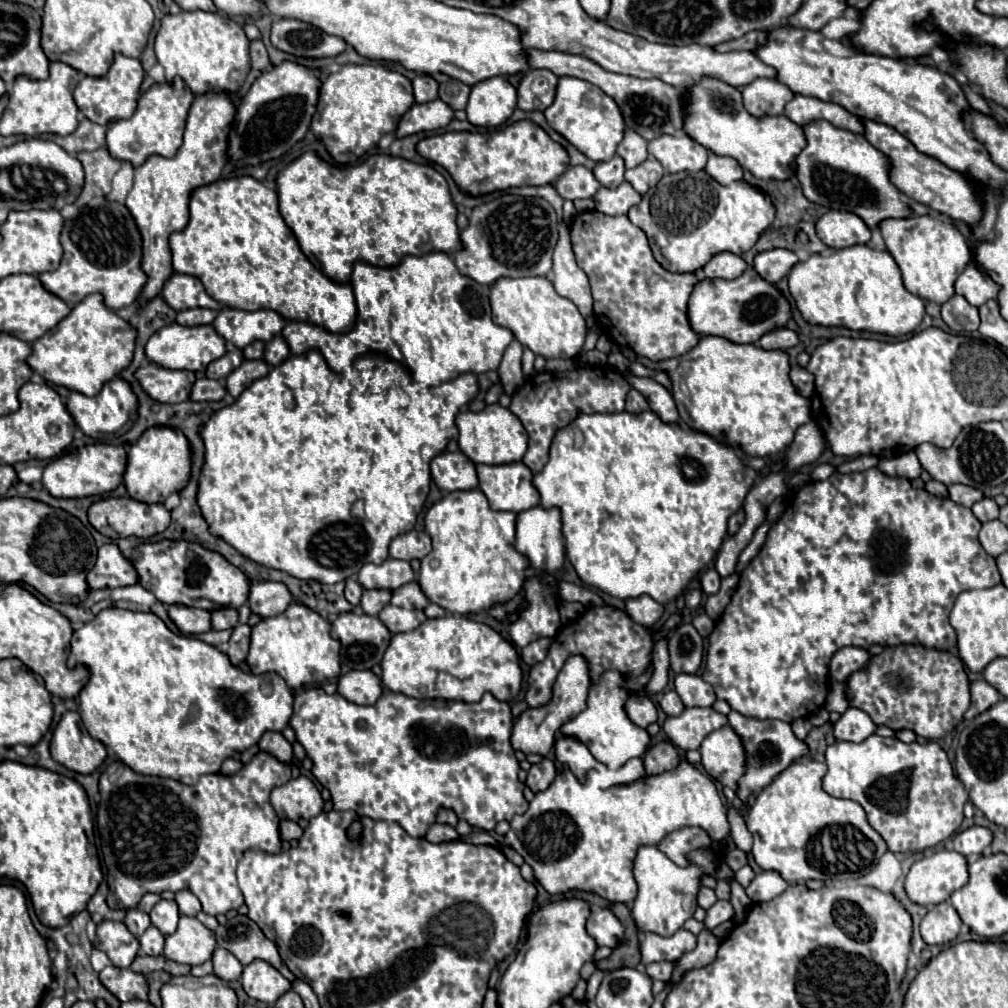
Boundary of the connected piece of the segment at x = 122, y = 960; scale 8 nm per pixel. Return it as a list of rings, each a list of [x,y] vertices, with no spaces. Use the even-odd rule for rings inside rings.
[[[104,920],[96,926],[96,938],[92,946],[106,952],[112,964],[118,968],[128,968],[140,948],[138,940],[128,932],[126,924],[112,920]]]

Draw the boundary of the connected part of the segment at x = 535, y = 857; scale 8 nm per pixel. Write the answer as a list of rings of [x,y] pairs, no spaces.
[[[680,760],[678,766],[668,772],[644,776],[632,784],[620,784],[606,790],[592,786],[590,778],[580,782],[568,768],[564,768],[546,790],[536,792],[530,808],[522,816],[514,816],[510,820],[510,828],[516,832],[516,836],[504,836],[504,842],[532,866],[536,880],[550,894],[564,894],[578,888],[590,890],[608,902],[632,902],[636,898],[632,868],[638,846],[658,844],[658,840],[662,840],[666,834],[686,826],[700,826],[712,840],[720,842],[730,834],[726,812],[728,806],[722,804],[714,782],[686,760]]]

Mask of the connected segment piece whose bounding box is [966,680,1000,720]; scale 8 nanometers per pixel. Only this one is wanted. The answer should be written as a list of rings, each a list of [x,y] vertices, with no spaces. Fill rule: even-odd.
[[[974,680],[970,684],[970,696],[972,696],[972,702],[970,702],[970,708],[966,710],[966,720],[972,720],[974,716],[982,714],[986,708],[990,708],[1000,700],[998,690],[986,684],[984,680]]]

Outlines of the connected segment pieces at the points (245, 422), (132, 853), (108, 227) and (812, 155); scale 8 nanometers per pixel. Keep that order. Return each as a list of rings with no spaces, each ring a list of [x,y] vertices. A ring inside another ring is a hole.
[[[310,350],[308,354],[302,354],[302,356],[290,356],[280,366],[274,366],[264,378],[256,380],[250,388],[246,388],[246,392],[242,392],[234,404],[224,406],[222,410],[214,412],[208,418],[208,422],[202,424],[200,438],[204,442],[206,454],[204,454],[204,466],[200,470],[200,480],[198,480],[196,504],[204,516],[210,532],[216,538],[222,538],[224,542],[228,542],[232,548],[236,548],[244,558],[250,558],[264,568],[282,570],[300,580],[318,580],[322,584],[342,582],[348,576],[356,574],[364,564],[368,564],[368,562],[380,564],[382,560],[386,560],[390,542],[396,536],[410,532],[414,528],[414,522],[418,518],[418,512],[424,506],[424,500],[428,496],[430,482],[432,482],[430,462],[434,456],[444,452],[448,440],[458,436],[454,418],[470,400],[474,400],[476,394],[478,394],[478,382],[476,382],[474,374],[462,374],[454,380],[442,382],[440,386],[422,390],[412,382],[408,370],[402,364],[398,364],[386,356],[378,356],[378,354],[360,356],[354,362],[352,370],[342,376],[342,380],[340,380],[340,374],[336,374],[328,368],[326,360],[316,350]],[[356,500],[364,500],[364,514],[366,514],[364,520],[356,520],[350,514],[350,508]]]
[[[258,752],[234,776],[206,774],[202,776],[202,798],[194,786],[186,786],[172,778],[136,774],[122,762],[112,762],[100,774],[100,804],[96,812],[96,826],[102,838],[102,856],[108,870],[108,904],[110,908],[136,908],[146,892],[162,894],[164,890],[190,890],[198,896],[202,910],[210,916],[238,910],[244,896],[236,882],[236,864],[248,848],[260,848],[270,854],[280,852],[278,816],[270,806],[270,792],[292,778],[290,764],[280,762],[268,752]]]
[[[98,200],[80,208],[76,218],[64,222],[60,242],[64,248],[60,266],[54,272],[40,274],[40,282],[48,292],[66,304],[78,304],[78,300],[98,292],[108,310],[120,310],[136,302],[146,284],[146,274],[140,268],[142,238],[124,204]]]
[[[818,120],[818,124],[810,124],[810,128],[804,128],[804,134],[806,134],[808,146],[796,158],[796,178],[800,180],[802,192],[810,202],[832,208],[832,210],[852,212],[852,214],[860,216],[870,230],[878,230],[882,220],[912,216],[912,208],[902,200],[902,192],[890,182],[888,156],[884,156],[880,150],[876,150],[864,136],[846,132],[842,128],[834,128],[832,124],[826,124],[826,120]]]

